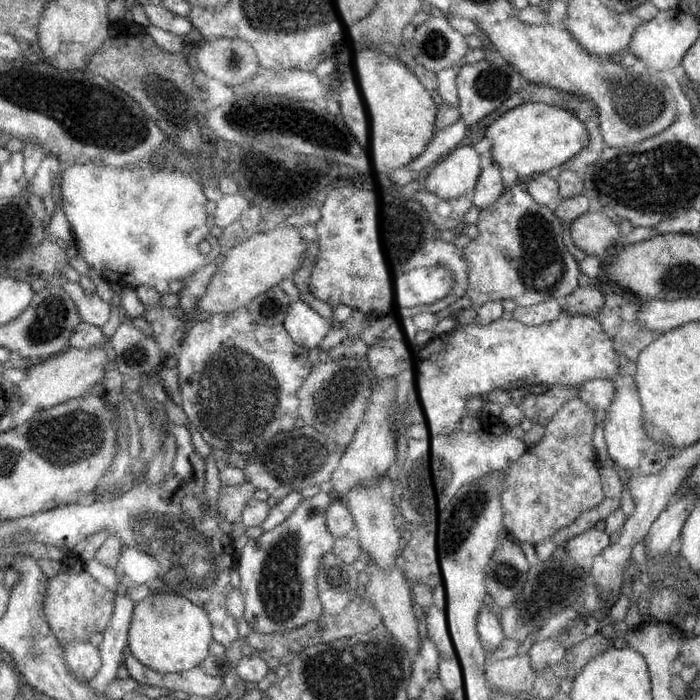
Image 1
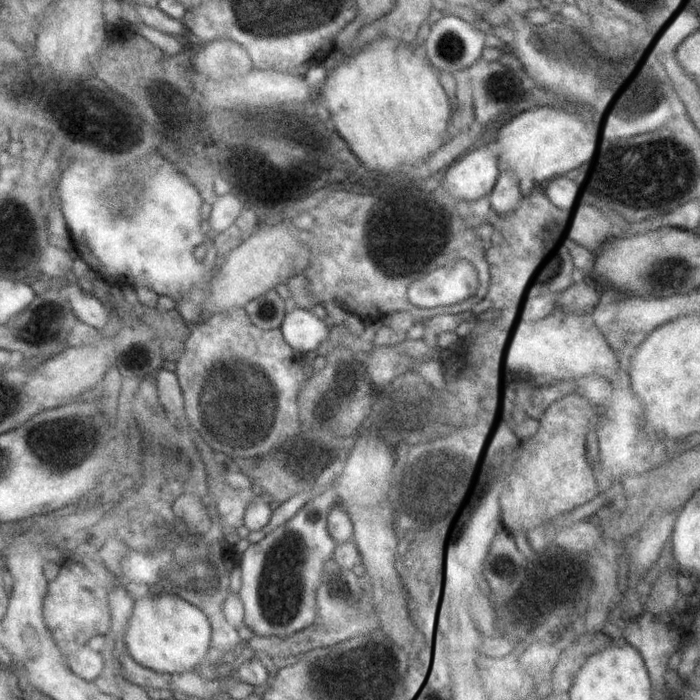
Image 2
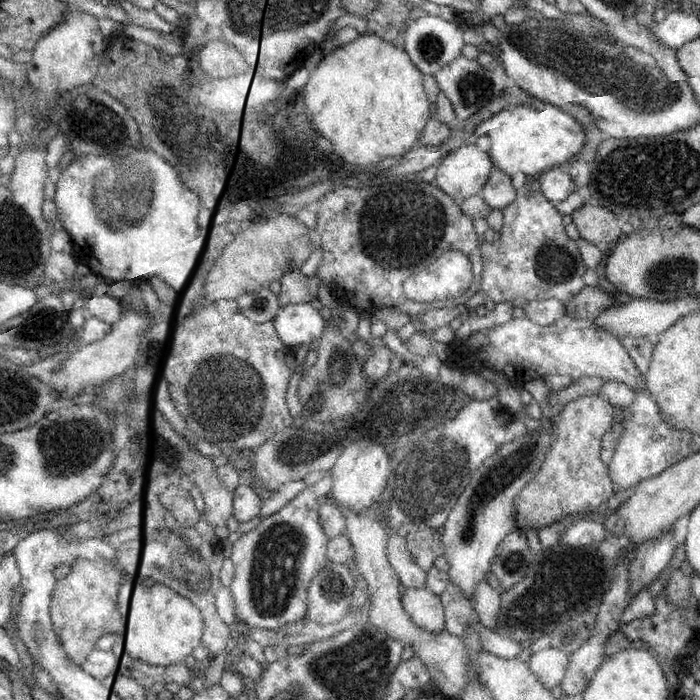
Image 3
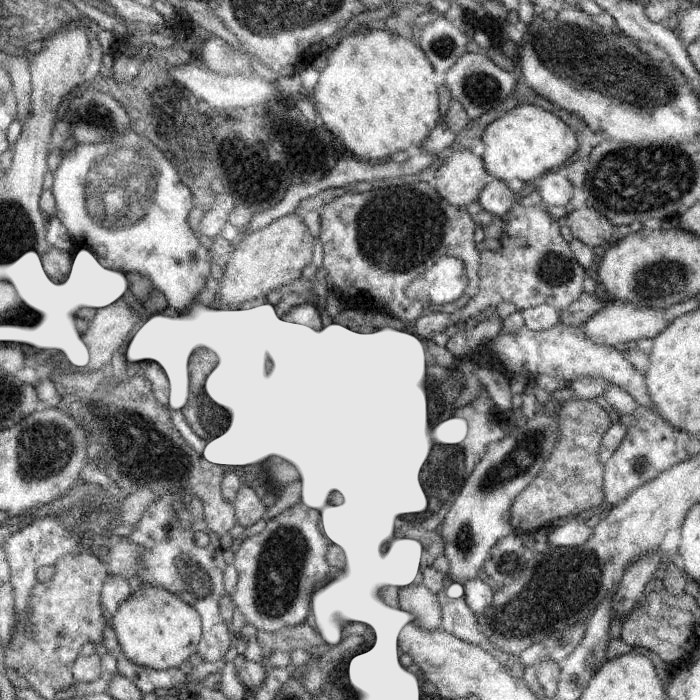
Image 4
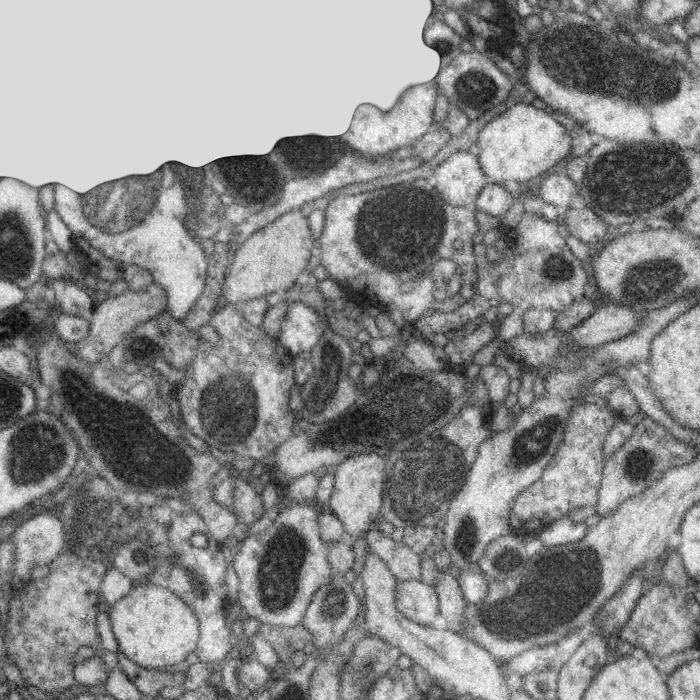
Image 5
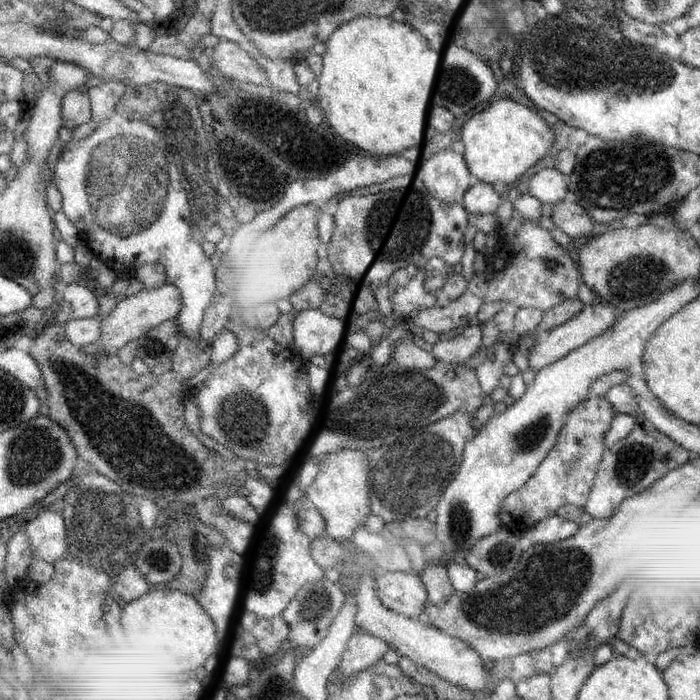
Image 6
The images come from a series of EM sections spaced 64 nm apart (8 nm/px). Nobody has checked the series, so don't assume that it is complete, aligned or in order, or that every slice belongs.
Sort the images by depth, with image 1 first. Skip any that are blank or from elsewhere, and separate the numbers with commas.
1, 2, 3, 4, 5, 6

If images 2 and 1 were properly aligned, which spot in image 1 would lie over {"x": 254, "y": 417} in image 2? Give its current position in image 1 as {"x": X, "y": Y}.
{"x": 253, "y": 413}

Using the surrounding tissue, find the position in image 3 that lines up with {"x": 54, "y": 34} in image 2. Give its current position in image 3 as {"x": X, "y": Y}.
{"x": 51, "y": 37}

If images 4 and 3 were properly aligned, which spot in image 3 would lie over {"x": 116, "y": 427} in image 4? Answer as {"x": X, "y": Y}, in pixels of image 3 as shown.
{"x": 138, "y": 428}

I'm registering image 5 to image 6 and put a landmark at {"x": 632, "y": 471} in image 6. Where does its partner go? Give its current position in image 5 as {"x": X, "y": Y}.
{"x": 638, "y": 473}

